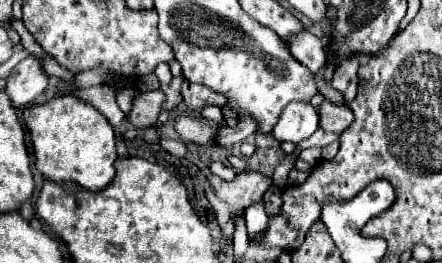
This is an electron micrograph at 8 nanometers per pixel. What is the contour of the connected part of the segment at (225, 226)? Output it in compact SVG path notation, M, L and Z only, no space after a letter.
M254 170L240 172L230 182L218 176L208 178L204 192L208 202L212 204L212 210L216 214L216 220L224 238L232 240L234 228L236 228L234 220L242 218L246 208L250 208L252 204L260 204L268 188L270 188L268 176L262 176Z

